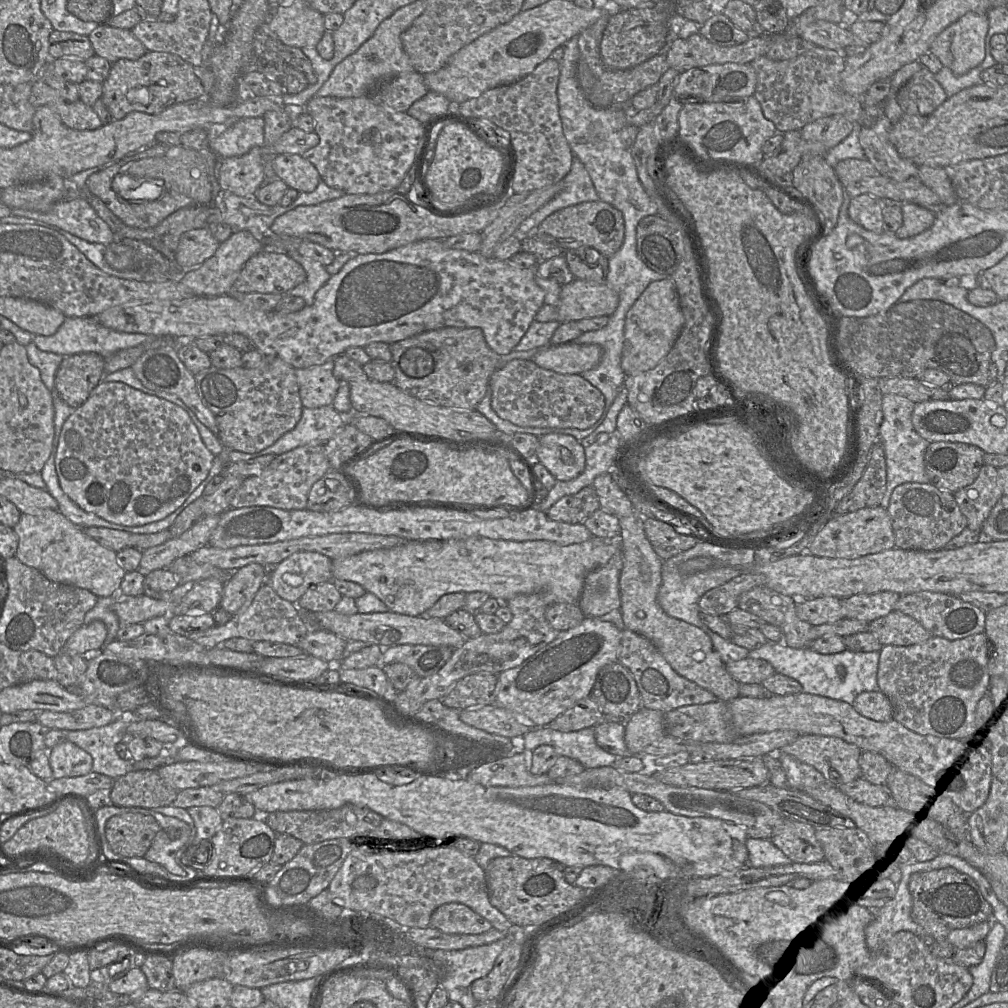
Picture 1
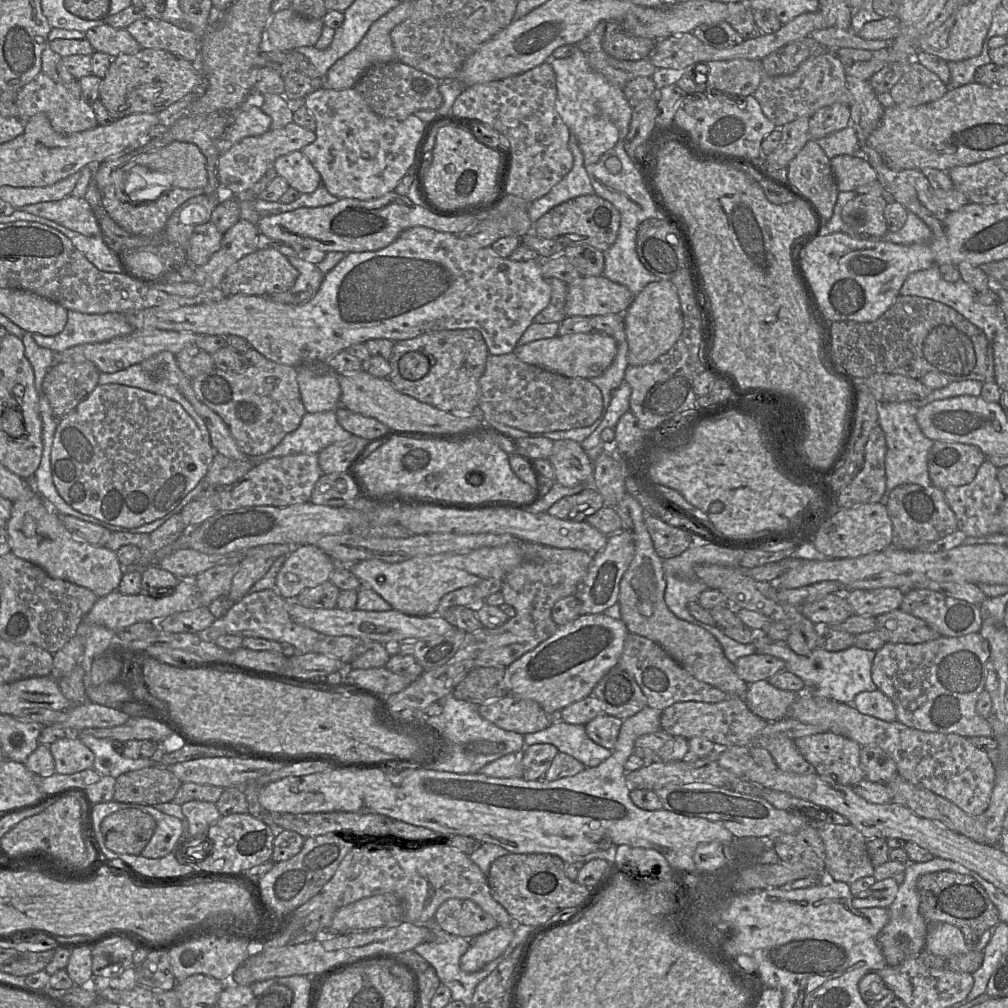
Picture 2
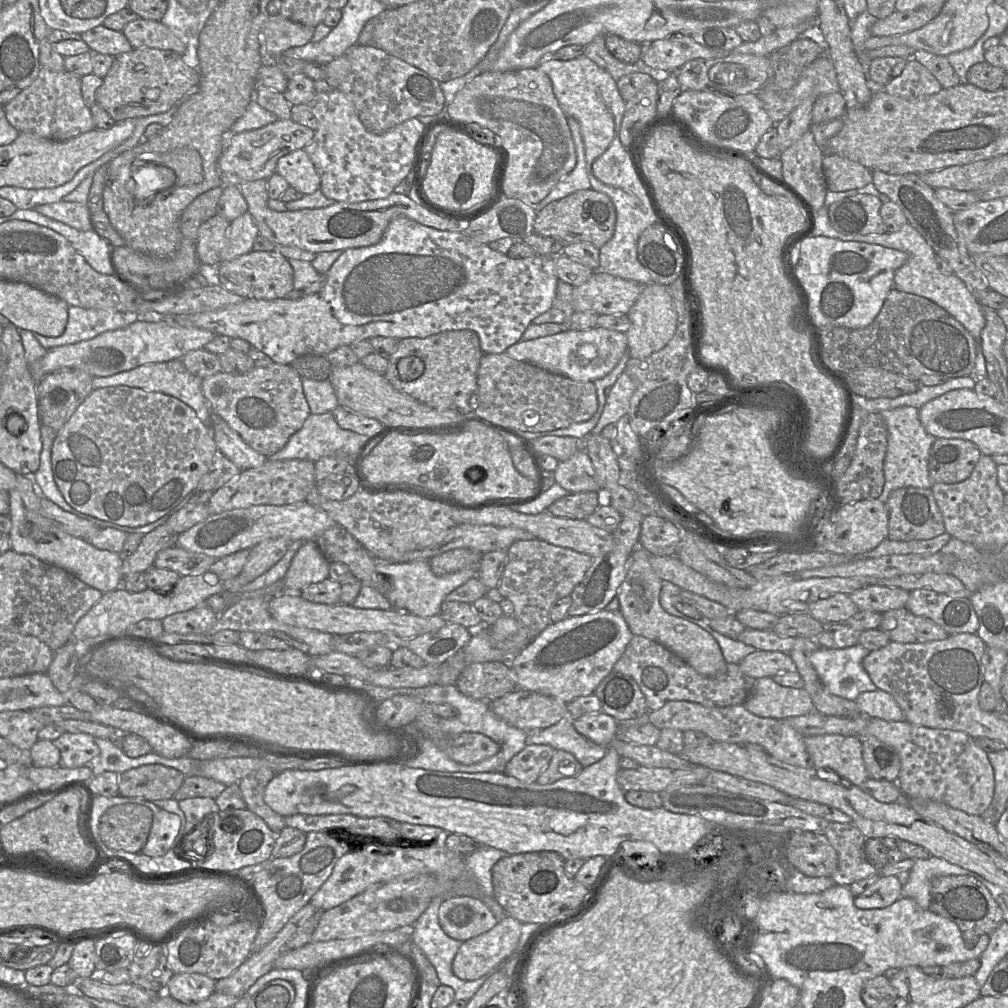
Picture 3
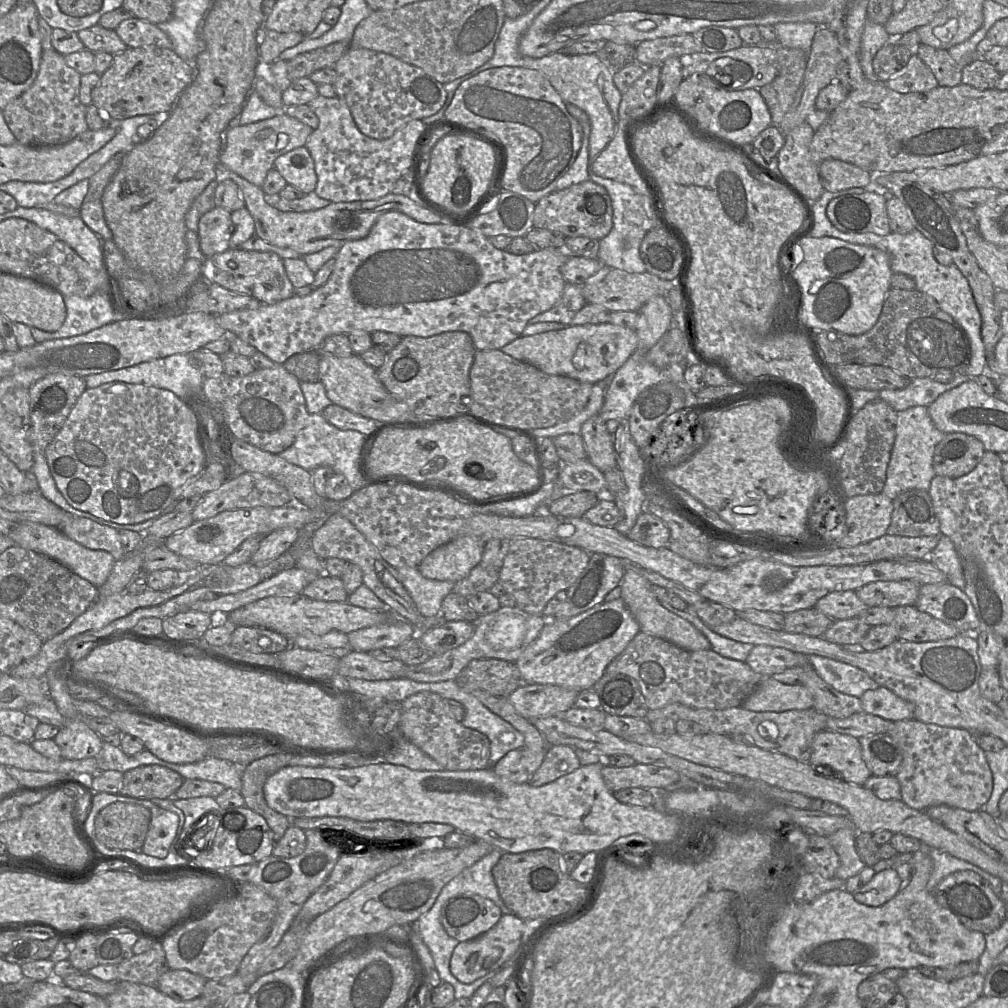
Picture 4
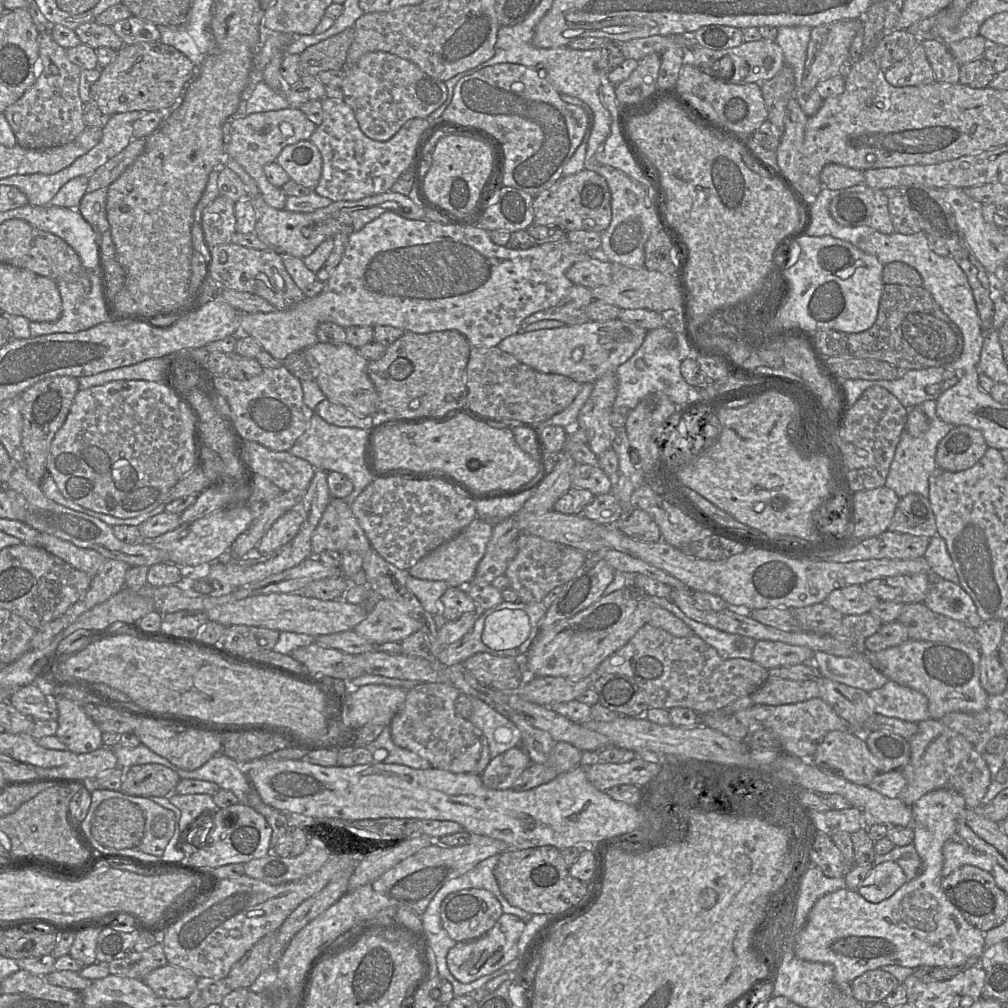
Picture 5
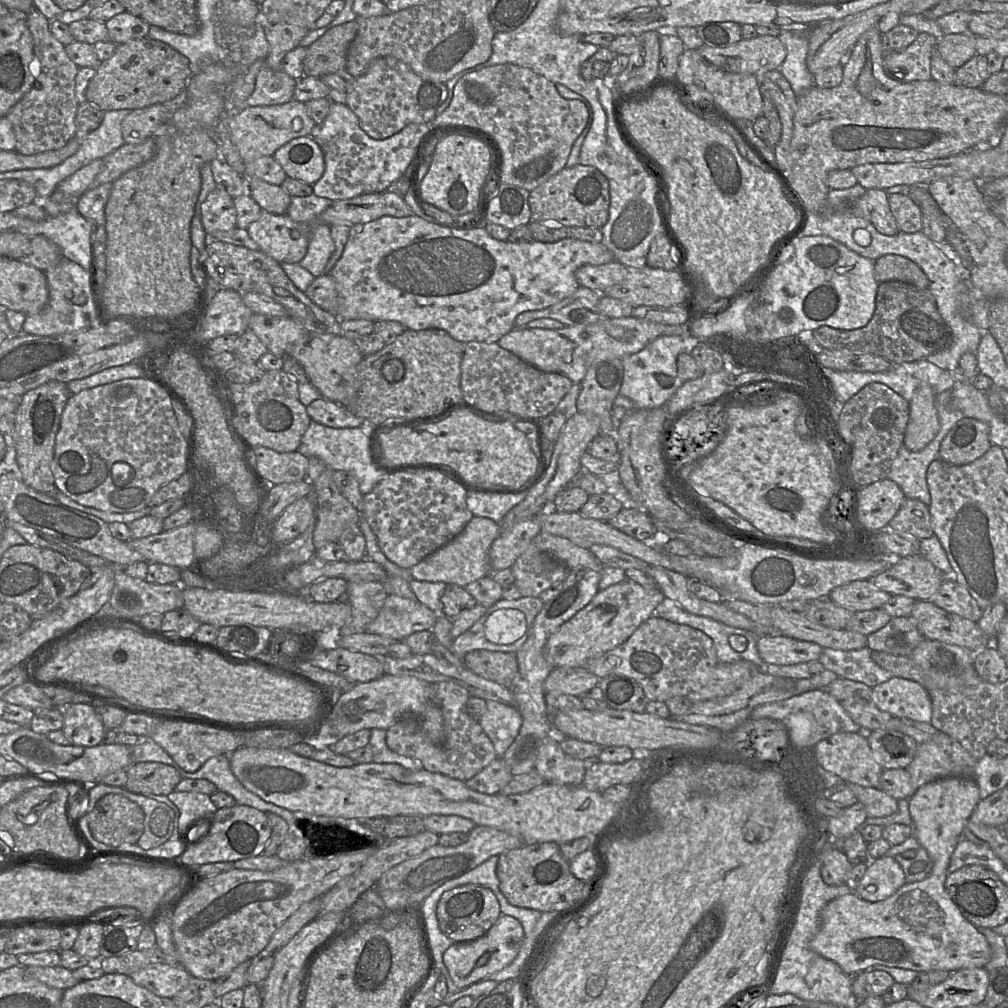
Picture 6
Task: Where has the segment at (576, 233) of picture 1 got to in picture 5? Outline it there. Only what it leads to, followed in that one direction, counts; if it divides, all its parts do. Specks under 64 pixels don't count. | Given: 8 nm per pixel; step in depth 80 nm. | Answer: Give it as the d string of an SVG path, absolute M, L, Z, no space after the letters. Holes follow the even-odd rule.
M583 169L570 176L562 176L552 186L533 197L533 223L557 227L566 232L586 230L602 233L612 218L611 193L604 177Z

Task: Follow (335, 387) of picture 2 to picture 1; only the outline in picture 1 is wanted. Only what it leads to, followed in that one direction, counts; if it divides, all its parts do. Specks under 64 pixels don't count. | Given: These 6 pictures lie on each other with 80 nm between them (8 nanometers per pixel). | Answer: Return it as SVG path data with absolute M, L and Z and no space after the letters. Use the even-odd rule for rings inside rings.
M329 359L322 365L295 370L303 407L316 409L332 405L340 387L333 368L334 360Z

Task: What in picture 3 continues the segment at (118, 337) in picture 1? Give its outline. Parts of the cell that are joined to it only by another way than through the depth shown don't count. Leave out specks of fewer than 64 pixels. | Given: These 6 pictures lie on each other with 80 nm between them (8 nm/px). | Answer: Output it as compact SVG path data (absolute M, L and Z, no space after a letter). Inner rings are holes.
M68 306L68 320L64 332L57 337L33 333L45 349L90 340L104 332L127 327L131 318L113 309L84 309Z

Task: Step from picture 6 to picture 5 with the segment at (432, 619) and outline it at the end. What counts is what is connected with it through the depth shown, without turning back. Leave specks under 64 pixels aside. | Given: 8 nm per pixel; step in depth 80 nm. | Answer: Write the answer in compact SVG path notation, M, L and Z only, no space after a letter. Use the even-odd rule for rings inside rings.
M379 598L367 617L353 630L378 646L388 642L401 642L420 631L420 623L404 612L398 603Z

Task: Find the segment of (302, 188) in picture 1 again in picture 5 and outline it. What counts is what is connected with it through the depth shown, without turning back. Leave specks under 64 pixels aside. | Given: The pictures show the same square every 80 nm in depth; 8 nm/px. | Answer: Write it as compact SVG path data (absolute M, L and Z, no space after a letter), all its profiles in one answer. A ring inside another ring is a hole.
M310 140L286 146L277 156L276 162L291 180L308 189L314 189L322 175L321 154Z

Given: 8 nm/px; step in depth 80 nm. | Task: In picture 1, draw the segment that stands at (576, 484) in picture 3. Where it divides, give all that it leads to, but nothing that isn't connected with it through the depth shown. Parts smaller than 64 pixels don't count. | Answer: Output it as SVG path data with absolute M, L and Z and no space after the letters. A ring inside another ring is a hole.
M545 434L539 437L539 445L531 456L542 463L558 481L578 477L585 469L586 456L581 441L571 435Z

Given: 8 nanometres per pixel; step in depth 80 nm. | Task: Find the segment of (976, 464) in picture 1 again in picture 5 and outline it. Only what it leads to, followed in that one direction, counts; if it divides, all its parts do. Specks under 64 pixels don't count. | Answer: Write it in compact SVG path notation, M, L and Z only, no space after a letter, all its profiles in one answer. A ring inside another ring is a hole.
M966 425L954 426L938 444L936 465L950 472L963 471L975 465L988 448L979 430Z

